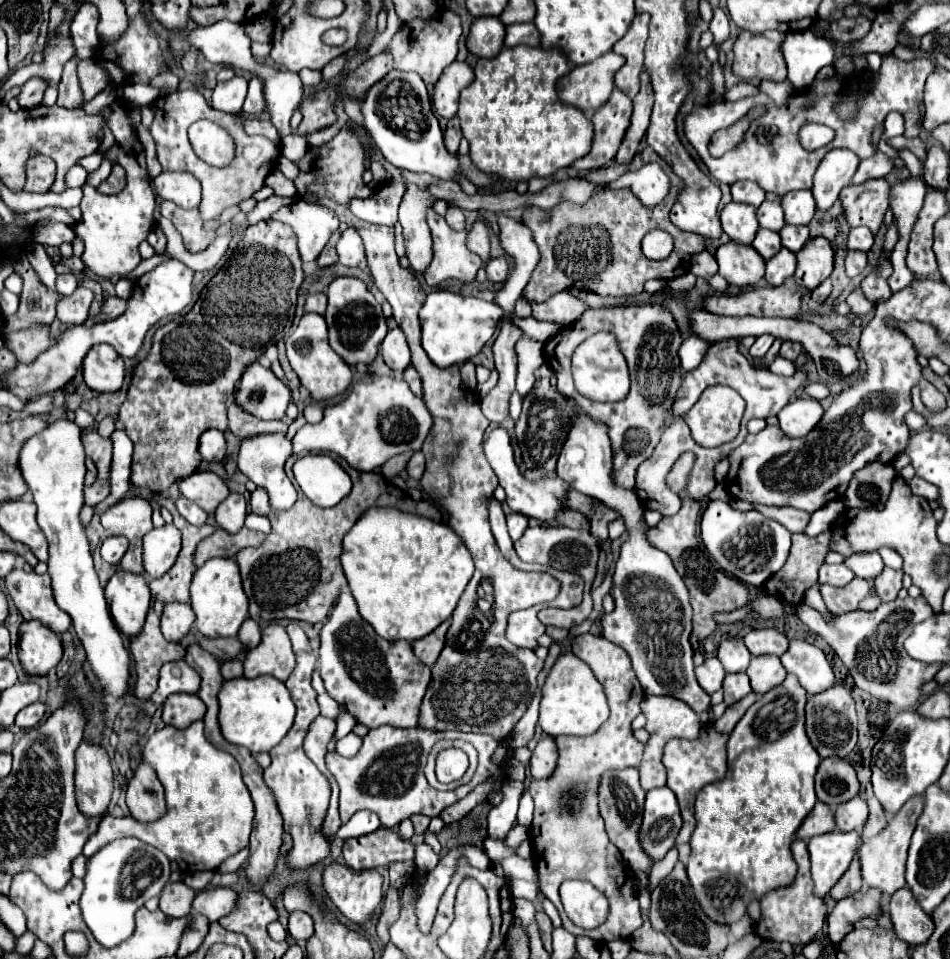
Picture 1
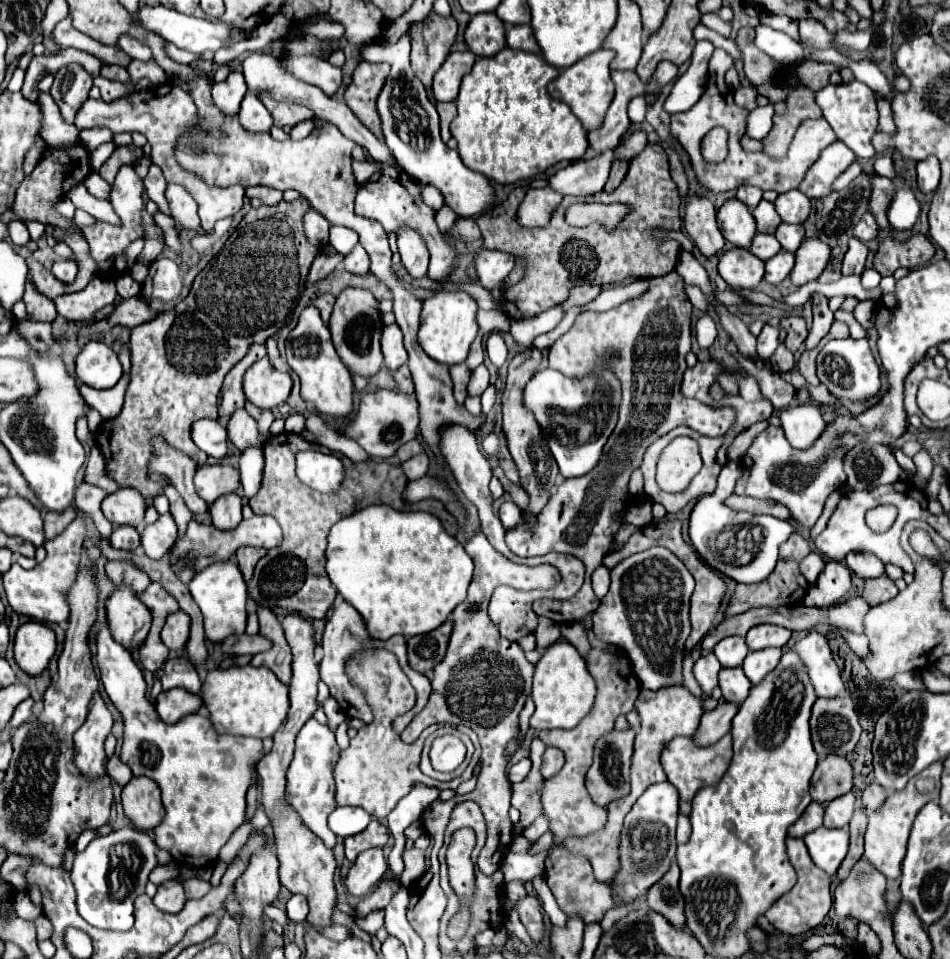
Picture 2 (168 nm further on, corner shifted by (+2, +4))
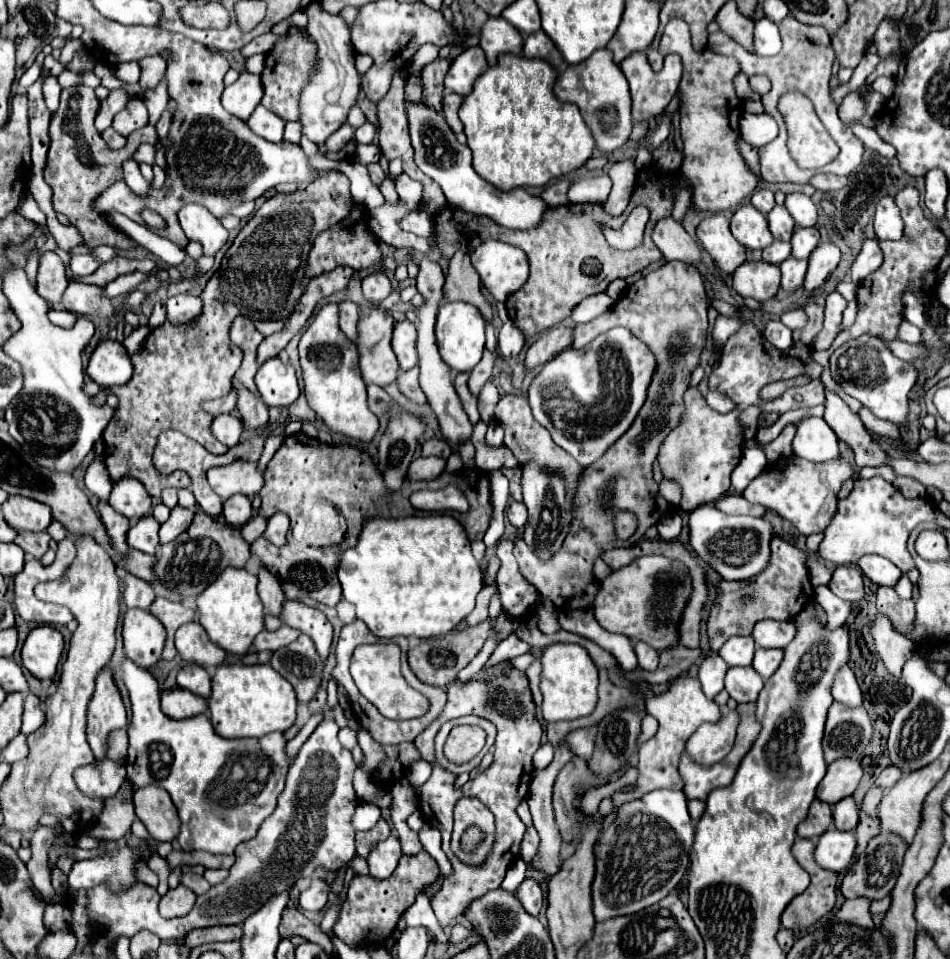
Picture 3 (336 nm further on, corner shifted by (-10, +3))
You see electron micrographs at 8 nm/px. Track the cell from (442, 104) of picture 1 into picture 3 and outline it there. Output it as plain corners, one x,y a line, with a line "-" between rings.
468,47
464,49
450,65
446,75
446,87
462,97
466,97
472,91
474,81
488,69
488,63
484,59
484,51
480,47

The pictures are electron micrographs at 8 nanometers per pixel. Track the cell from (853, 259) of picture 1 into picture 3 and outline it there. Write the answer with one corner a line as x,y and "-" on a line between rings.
866,239
864,245
862,245
860,255
856,257
856,261
854,261
852,269
850,269
852,283
858,285
864,277
874,273
880,265
882,265
882,249
878,245
878,239

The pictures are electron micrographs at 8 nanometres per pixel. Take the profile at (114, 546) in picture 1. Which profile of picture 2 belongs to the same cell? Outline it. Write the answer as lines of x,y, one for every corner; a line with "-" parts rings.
118,526
118,528
114,528
108,542
112,548
134,552
140,546
140,534
136,530
132,530
130,526

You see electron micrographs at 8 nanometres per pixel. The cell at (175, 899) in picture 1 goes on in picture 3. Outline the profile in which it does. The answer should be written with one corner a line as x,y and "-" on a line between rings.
178,885
176,889
168,891
160,899
160,915
162,917
184,917
194,907
194,901
196,901
196,895
184,885

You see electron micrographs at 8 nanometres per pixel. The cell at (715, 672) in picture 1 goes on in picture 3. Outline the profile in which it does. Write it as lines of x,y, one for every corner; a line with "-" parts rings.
712,653
708,655
698,669
698,679
702,683
702,693
710,699
714,699
724,689
724,675
728,671
728,665
720,655

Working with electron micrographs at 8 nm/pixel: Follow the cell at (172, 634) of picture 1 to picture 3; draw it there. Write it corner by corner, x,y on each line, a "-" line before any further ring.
198,621
186,623
186,625
182,625
182,627
176,631
176,649
178,649
178,655
180,655
184,661
188,661
188,663
198,663
200,667
218,667
218,665
224,661
224,657
226,657
226,651
220,649
218,645
214,645
214,643
208,639
204,627
202,627

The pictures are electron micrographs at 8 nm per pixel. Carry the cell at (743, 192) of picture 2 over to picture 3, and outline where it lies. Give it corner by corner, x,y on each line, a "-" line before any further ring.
758,189
754,195
752,195
752,205
760,211
760,213
770,213
772,211
772,207
776,205
774,203
774,193
770,191
770,189

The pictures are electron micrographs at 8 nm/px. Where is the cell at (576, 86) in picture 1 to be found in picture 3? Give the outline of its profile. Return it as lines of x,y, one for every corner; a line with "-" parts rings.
608,49
594,51
590,59
578,65
568,65
566,71
556,79
554,95
560,101
578,105
586,125
592,131
594,143
602,153
612,153
628,141
632,131
632,107
630,107
632,99
628,91
628,81
622,69
612,61
612,55

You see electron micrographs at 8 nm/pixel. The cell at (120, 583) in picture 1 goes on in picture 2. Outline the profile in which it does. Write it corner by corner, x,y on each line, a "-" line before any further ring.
116,586
106,600
106,616
112,636
126,650
136,650
150,630
150,610
130,586

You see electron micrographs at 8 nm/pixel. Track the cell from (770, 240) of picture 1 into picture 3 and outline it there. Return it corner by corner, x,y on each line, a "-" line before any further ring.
774,241
770,247
766,247
766,249
762,251
762,261
778,265
778,263
782,263
784,259
788,259
788,257
790,257
790,249
792,249
792,247
790,247
790,243

